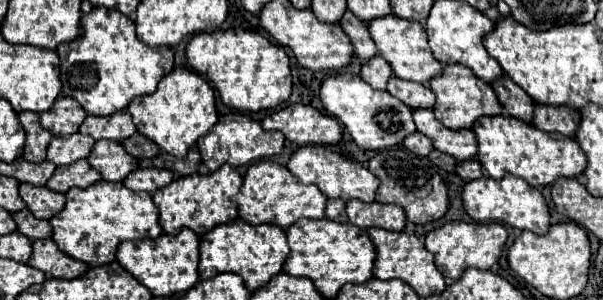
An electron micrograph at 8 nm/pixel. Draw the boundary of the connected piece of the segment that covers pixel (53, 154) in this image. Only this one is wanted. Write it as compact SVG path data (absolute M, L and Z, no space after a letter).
M72 134L72 136L54 136L50 146L48 146L48 160L54 162L56 166L66 166L76 160L88 158L94 138L84 136L84 134Z

